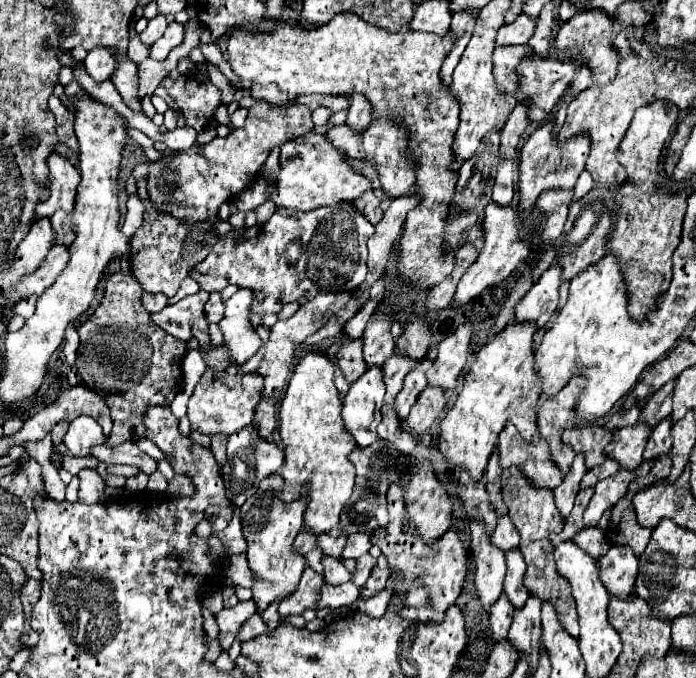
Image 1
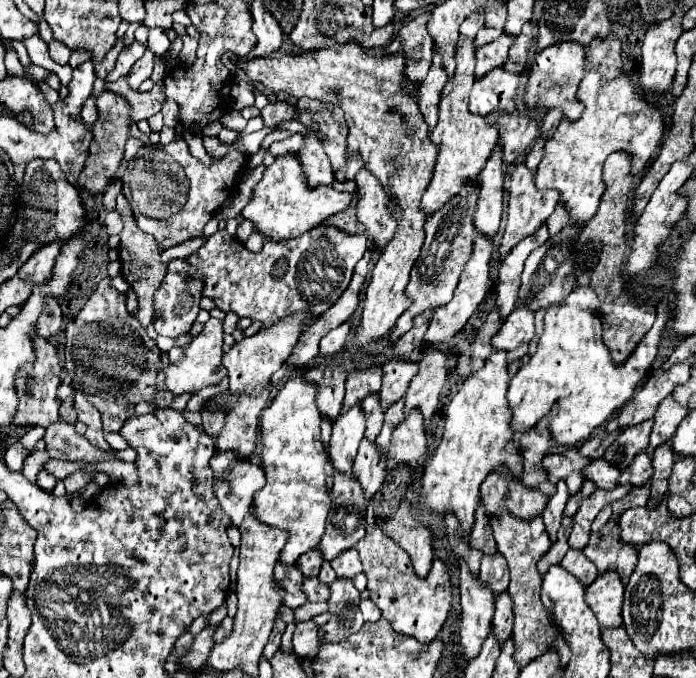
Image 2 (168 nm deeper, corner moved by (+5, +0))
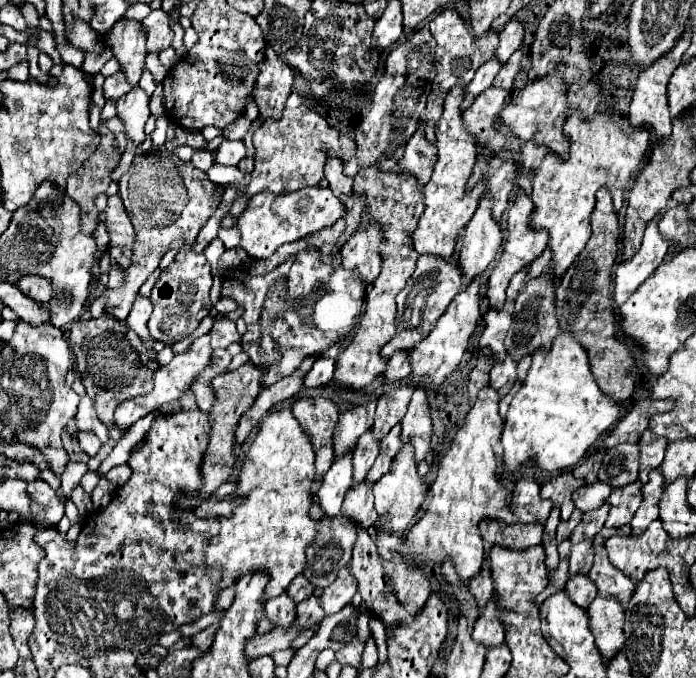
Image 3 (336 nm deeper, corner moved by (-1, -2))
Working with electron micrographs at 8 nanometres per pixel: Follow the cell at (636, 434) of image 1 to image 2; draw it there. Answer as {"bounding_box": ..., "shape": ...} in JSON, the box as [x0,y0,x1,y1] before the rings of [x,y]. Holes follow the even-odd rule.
{"bounding_box":[584,459,620,491],"shape":[[[604,459],[590,461],[588,467],[584,469],[584,481],[592,481],[598,489],[604,489],[604,491],[614,489],[618,477],[620,477],[620,471],[608,465]]]}

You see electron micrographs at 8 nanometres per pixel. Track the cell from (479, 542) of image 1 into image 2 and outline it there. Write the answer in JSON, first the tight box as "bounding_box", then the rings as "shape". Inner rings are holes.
{"bounding_box":[460,561,494,661],"shape":[[[460,561],[460,645],[462,657],[472,661],[482,649],[482,641],[490,633],[494,597],[488,587],[474,579],[468,571],[468,565]]]}

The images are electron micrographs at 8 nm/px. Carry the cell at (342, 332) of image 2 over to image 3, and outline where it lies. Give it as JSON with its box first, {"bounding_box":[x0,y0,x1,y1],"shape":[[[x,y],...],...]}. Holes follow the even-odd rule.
{"bounding_box":[304,353,336,389],"shape":[[[332,353],[320,357],[312,369],[308,371],[306,375],[306,381],[304,381],[304,387],[306,389],[312,389],[312,387],[320,387],[320,385],[326,385],[332,381],[332,375],[334,375],[334,369],[336,369],[336,357],[332,357]]]}

